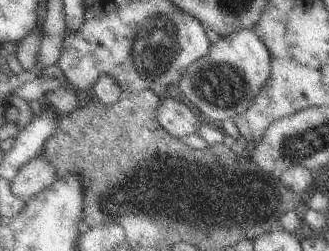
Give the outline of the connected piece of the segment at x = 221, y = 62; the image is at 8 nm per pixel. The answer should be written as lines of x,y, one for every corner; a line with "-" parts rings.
242,29
222,36
218,43
212,44
206,58
195,62
182,75
177,86
204,117
209,117
214,124
221,124
224,120
233,120
234,116
251,107
254,98
268,82
271,68
271,58
264,43
252,29

